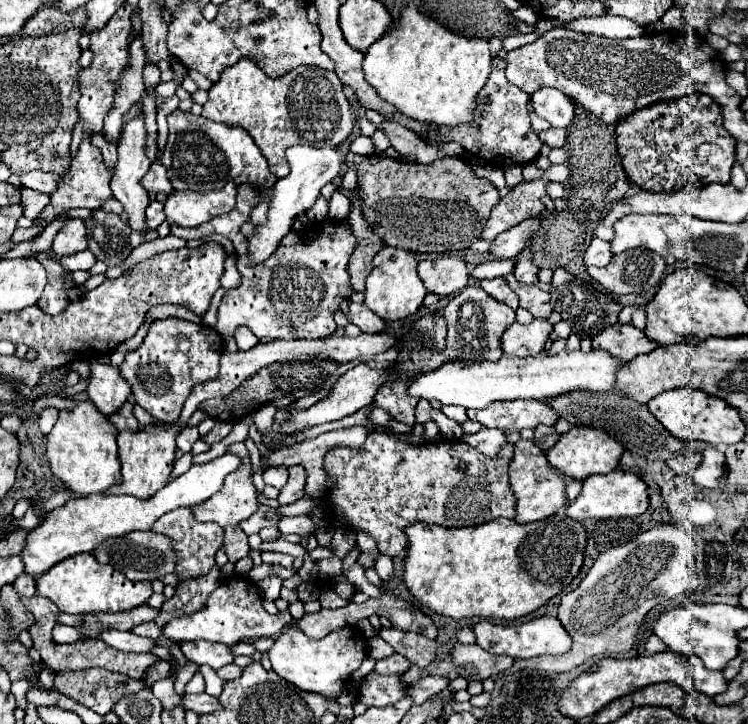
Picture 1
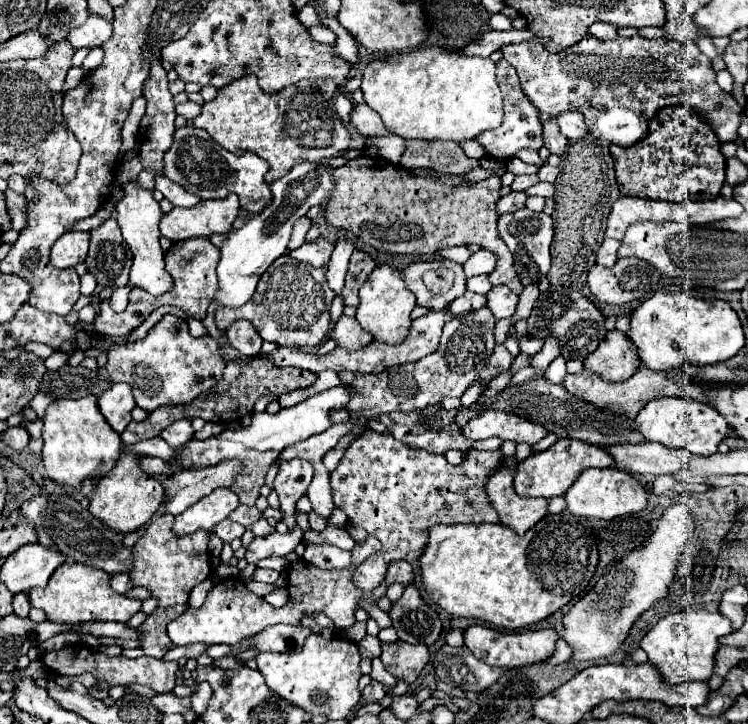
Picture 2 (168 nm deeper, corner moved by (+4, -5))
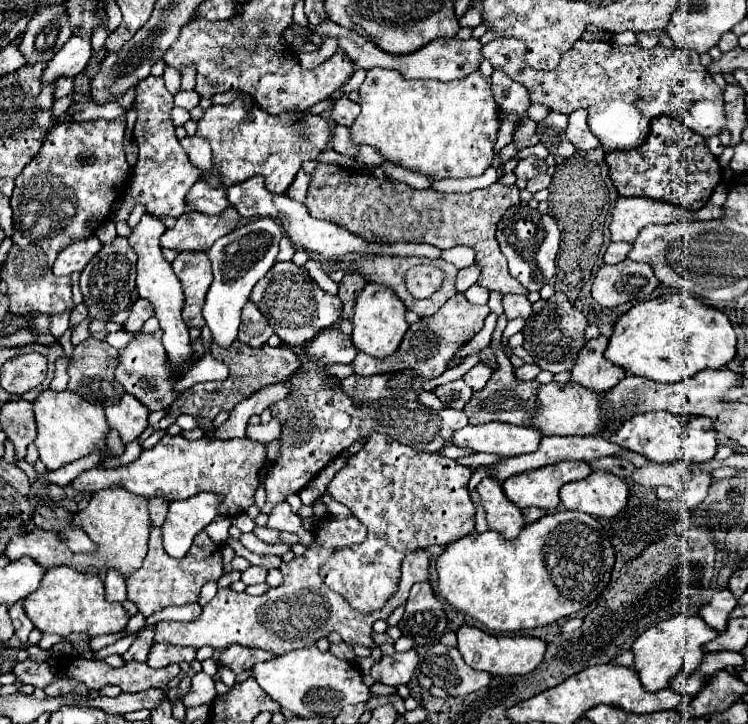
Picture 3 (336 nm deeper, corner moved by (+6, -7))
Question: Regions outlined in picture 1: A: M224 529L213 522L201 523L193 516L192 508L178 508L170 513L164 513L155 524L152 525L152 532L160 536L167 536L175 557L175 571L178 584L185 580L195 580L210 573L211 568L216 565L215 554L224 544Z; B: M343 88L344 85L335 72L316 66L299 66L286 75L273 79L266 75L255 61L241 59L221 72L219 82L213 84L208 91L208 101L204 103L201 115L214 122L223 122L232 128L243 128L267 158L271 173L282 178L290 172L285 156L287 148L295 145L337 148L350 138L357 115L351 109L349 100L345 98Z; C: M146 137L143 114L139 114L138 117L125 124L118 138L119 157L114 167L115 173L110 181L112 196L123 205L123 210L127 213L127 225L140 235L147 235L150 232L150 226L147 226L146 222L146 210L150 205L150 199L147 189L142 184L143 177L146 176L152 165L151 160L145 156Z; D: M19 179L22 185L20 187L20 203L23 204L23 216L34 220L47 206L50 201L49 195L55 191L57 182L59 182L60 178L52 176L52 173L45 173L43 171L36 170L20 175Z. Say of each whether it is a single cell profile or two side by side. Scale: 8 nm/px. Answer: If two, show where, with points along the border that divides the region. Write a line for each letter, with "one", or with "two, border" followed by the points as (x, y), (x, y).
A: one
B: one
C: one
D: two, border (22, 186), (32, 188), (48, 196)

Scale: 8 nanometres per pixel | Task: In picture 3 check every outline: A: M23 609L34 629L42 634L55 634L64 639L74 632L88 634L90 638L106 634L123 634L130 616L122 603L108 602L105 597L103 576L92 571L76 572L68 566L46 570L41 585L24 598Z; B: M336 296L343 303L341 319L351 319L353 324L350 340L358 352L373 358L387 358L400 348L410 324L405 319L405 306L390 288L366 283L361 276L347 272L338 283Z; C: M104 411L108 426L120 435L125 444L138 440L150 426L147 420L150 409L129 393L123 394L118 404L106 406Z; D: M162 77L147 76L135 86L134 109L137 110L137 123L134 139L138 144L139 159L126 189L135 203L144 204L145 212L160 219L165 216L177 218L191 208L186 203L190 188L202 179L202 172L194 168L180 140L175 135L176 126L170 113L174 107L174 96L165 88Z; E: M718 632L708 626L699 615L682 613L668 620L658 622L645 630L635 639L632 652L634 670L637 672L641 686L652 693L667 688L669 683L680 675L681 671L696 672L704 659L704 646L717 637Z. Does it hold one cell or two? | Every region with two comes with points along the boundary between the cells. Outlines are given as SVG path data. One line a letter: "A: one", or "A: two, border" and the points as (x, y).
A: one
B: two, border (366, 283), (354, 298), (351, 318)
C: one
D: one
E: one

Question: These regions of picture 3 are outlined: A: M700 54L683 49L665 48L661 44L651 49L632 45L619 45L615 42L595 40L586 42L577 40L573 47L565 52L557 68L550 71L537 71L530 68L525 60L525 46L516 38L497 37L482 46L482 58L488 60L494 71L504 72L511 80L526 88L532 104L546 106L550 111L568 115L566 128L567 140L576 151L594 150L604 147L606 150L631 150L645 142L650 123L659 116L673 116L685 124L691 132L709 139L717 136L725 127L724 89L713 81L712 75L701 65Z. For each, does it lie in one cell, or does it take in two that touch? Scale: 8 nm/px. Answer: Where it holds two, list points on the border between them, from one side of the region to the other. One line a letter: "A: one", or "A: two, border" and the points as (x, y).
A: two, border (568, 115), (573, 110), (582, 107), (587, 112), (586, 124), (588, 129), (602, 146)

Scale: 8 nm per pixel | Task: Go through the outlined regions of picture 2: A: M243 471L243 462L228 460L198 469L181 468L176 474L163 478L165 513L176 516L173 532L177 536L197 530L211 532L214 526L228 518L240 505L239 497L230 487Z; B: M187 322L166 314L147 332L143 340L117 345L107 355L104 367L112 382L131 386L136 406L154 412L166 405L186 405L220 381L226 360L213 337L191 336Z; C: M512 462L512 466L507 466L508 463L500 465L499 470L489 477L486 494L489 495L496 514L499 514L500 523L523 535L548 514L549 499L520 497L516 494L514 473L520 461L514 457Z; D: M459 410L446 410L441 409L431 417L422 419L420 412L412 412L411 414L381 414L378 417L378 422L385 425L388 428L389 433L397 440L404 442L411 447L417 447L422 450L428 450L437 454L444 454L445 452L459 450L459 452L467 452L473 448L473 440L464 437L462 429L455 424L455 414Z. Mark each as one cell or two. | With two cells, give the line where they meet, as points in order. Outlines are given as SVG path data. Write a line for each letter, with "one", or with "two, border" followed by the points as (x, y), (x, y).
A: two, border (229, 488), (224, 486), (216, 487), (176, 516)
B: one
C: one
D: one

